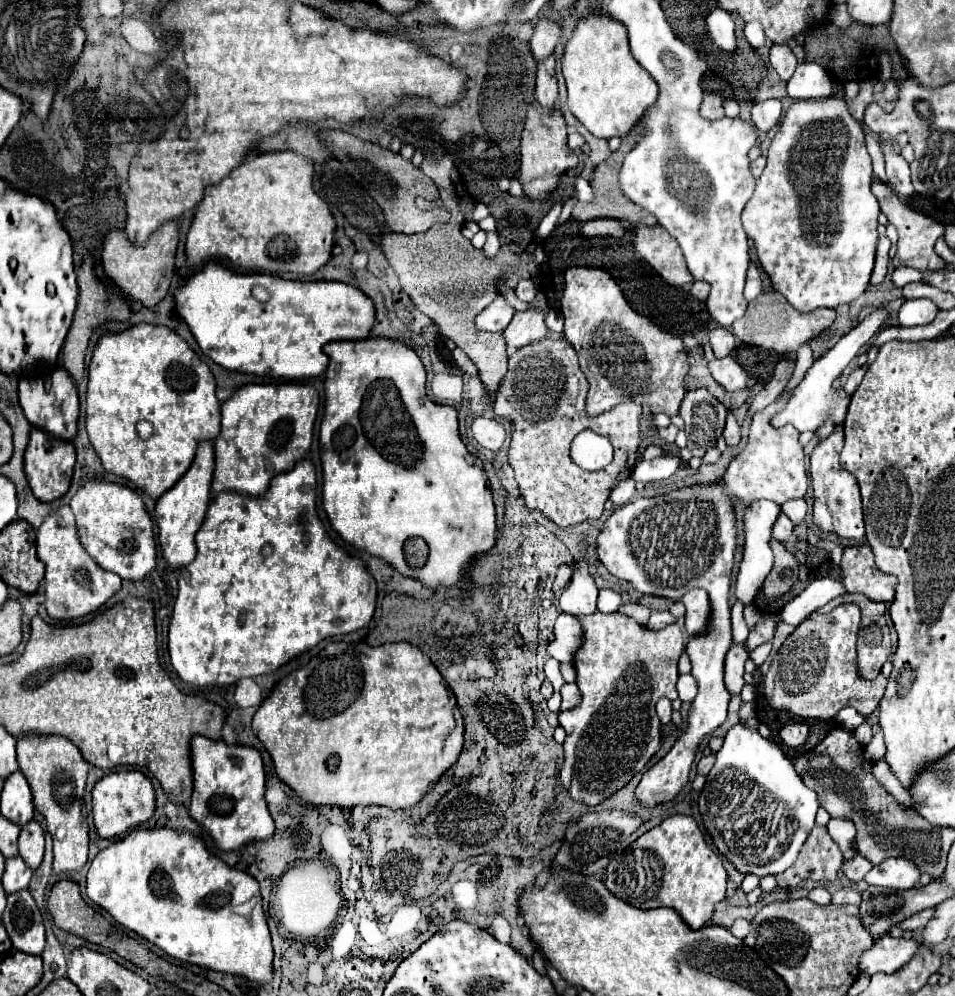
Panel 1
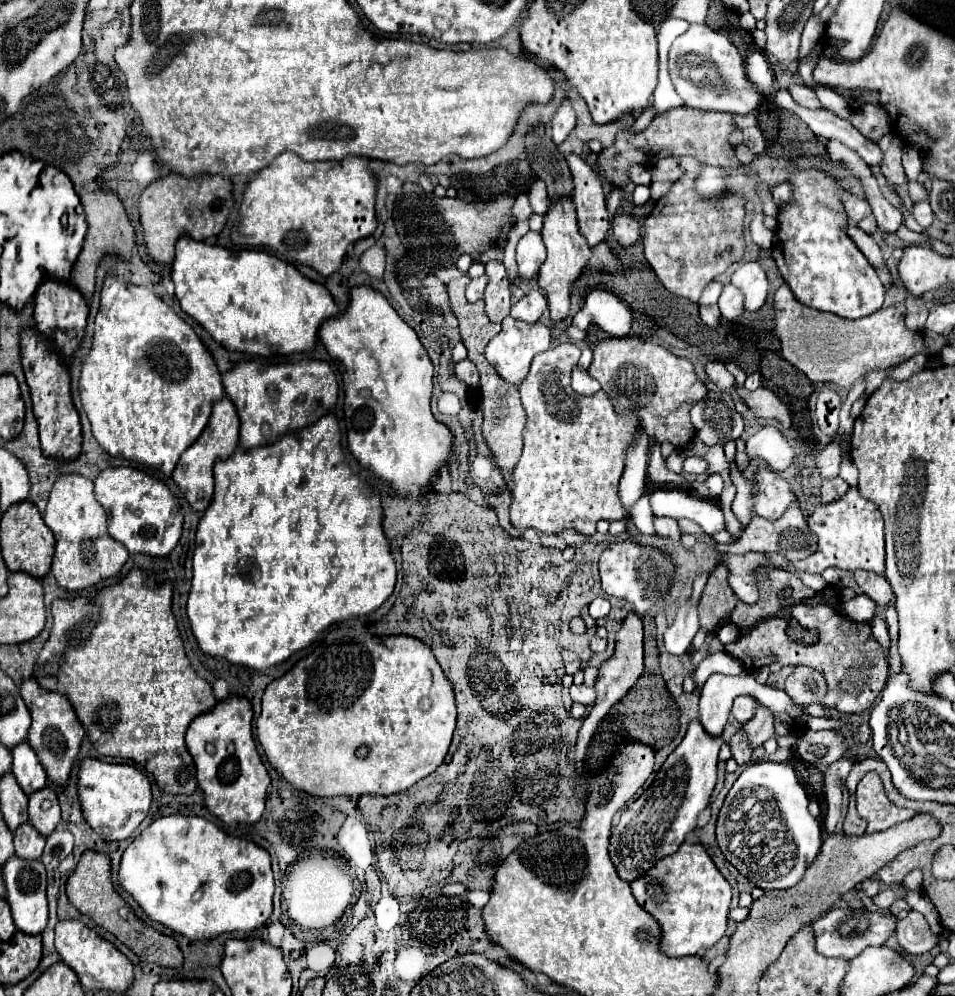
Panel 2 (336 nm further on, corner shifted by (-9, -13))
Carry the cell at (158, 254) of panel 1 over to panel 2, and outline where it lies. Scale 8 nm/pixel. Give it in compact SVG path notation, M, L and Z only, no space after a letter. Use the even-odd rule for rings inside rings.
M168 175L154 181L140 195L140 225L144 231L144 243L148 255L156 265L172 265L174 245L180 237L190 237L194 241L206 241L222 231L230 209L234 207L232 181L224 177L214 179L184 179L180 175Z

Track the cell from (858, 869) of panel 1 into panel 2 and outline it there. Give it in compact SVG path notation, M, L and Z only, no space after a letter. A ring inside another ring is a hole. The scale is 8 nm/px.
M874 771L864 775L864 779L858 783L856 807L858 807L858 815L868 823L866 829L868 835L878 833L882 829L890 829L894 823L908 821L916 815L912 809L900 809L888 801L882 781Z

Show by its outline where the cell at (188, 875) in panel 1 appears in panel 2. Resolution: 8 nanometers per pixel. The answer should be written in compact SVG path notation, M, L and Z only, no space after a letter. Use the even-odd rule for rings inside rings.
M196 815L152 821L122 853L118 883L152 921L190 941L208 941L224 933L248 937L272 915L274 879L268 851L234 839Z

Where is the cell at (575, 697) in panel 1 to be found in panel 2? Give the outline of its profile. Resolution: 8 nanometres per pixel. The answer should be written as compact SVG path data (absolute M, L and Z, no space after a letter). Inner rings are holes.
M572 685L570 687L570 697L572 697L574 703L580 703L584 707L592 707L594 699L596 699L596 693L594 693L592 687L584 687L584 685L576 687L576 685Z

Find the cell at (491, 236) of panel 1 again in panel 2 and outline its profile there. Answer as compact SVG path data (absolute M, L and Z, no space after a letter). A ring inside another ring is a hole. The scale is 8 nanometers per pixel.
M482 275L482 277L476 277L470 281L470 285L466 287L466 299L468 301L480 301L482 295L484 295L484 289L486 289L486 283L488 279Z

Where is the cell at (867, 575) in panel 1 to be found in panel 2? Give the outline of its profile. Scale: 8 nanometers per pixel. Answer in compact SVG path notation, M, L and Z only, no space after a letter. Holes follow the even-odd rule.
M856 569L856 583L858 587L880 607L886 607L894 597L892 597L892 589L886 583L886 579L882 575L876 575L872 571L864 571L864 569Z

